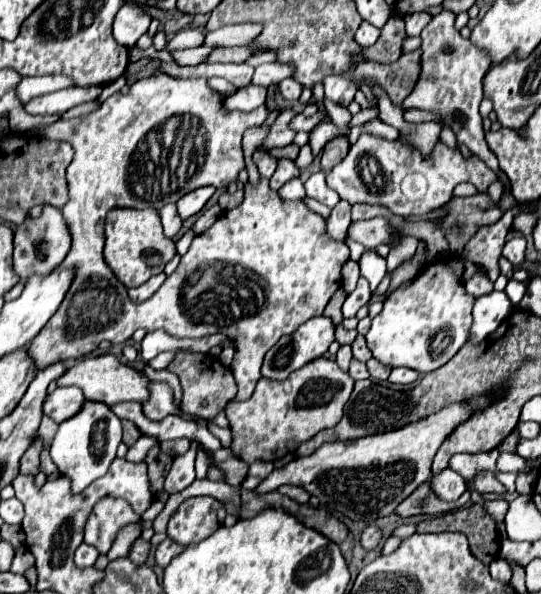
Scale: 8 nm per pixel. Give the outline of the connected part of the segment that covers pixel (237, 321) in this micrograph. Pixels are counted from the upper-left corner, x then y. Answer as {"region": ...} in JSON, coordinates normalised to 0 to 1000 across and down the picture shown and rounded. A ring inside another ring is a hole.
{"region":[[[288,125],[248,138],[237,158],[207,158],[177,189],[163,195],[107,202],[92,212],[70,212],[48,222],[52,229],[74,236],[111,232],[133,239],[133,249],[140,253],[137,269],[122,290],[126,340],[115,347],[115,360],[133,397],[133,418],[107,448],[107,455],[129,451],[137,458],[137,471],[126,495],[118,498],[118,508],[111,512],[111,522],[104,522],[104,529],[89,539],[89,549],[74,556],[52,586],[52,599],[59,603],[67,623],[104,609],[159,599],[174,593],[189,572],[226,579],[255,552],[266,552],[270,559],[299,552],[322,569],[377,569],[410,559],[436,572],[440,589],[440,623],[429,623],[440,646],[440,663],[433,673],[458,673],[473,653],[473,643],[481,640],[488,596],[518,572],[518,566],[547,556],[547,549],[562,545],[569,535],[599,525],[606,505],[632,478],[628,451],[643,438],[647,421],[636,407],[617,407],[606,401],[599,367],[591,360],[573,357],[558,340],[518,337],[514,323],[495,313],[492,300],[484,300],[473,316],[455,310],[447,347],[407,360],[407,367],[381,391],[359,401],[329,451],[307,468],[307,475],[281,502],[248,512],[237,498],[237,485],[192,441],[192,367],[207,347],[287,350],[294,355],[309,342],[325,342],[370,313],[414,316],[440,303],[440,290],[455,283],[447,259],[447,226],[458,212],[484,209],[495,199],[495,182],[481,178],[470,189],[410,189],[407,178],[410,172],[396,162],[396,152],[381,145],[381,131],[333,135],[307,125]],[[373,253],[377,279],[370,279],[370,293],[355,293],[355,269],[373,263]],[[318,259],[333,266],[333,283],[318,279]]]}

